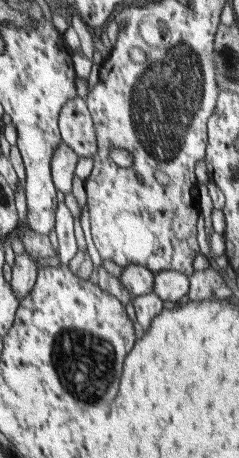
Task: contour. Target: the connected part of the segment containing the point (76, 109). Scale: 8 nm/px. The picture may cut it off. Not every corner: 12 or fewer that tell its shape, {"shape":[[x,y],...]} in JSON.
{"shape":[[69,98],[59,112],[61,140],[79,156],[95,154],[87,102]]}

